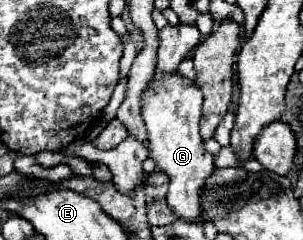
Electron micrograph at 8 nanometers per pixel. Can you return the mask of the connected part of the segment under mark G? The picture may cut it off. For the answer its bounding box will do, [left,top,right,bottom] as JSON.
[142,73,216,223]

